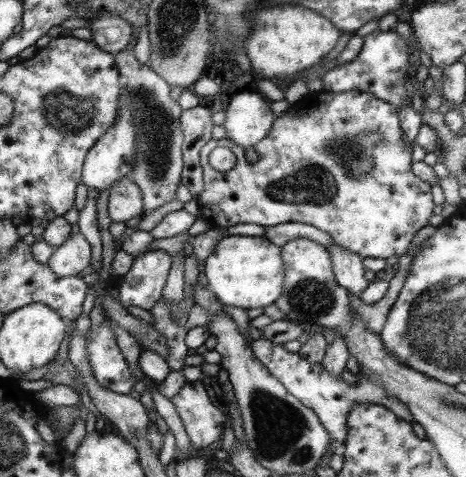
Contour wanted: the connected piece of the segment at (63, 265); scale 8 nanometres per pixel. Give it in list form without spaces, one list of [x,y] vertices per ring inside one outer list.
[[[72,233],[60,246],[56,246],[46,266],[57,278],[64,279],[75,276],[91,260],[91,249],[88,240],[78,233]]]

